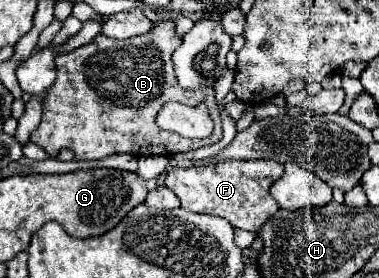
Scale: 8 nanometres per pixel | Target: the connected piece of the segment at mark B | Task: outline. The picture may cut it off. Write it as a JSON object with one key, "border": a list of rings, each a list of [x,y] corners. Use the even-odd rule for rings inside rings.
{"border":[[[161,20],[155,22],[155,28],[143,36],[115,40],[99,34],[89,44],[69,54],[59,54],[55,58],[57,78],[47,90],[43,118],[31,134],[31,142],[41,146],[49,156],[57,156],[63,148],[67,148],[73,152],[75,160],[99,160],[111,154],[171,156],[217,144],[223,136],[219,108],[215,104],[215,88],[205,88],[205,94],[191,94],[191,90],[179,88],[171,60],[179,44],[181,38],[175,34],[175,22]],[[167,100],[187,106],[205,102],[215,124],[213,134],[203,140],[191,140],[175,132],[161,130],[155,124],[155,116]]]}

